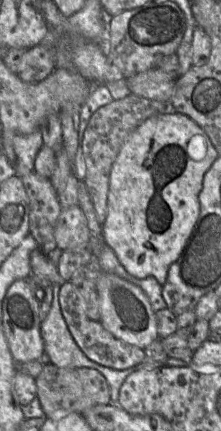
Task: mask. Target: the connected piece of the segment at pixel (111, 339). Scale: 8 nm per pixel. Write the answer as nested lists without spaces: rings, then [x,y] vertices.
[[[65,282],[60,286],[59,303],[62,315],[72,337],[91,361],[115,370],[124,370],[134,367],[147,359],[144,349],[117,339],[104,328],[100,321],[91,320],[84,311],[82,297],[70,282]]]

